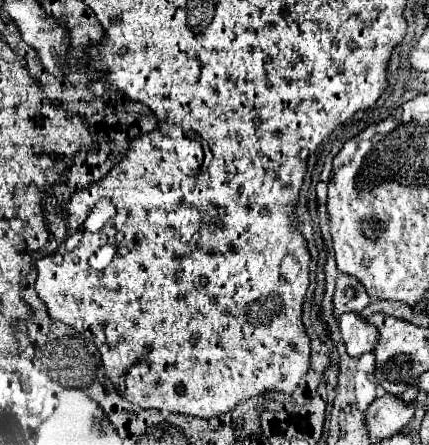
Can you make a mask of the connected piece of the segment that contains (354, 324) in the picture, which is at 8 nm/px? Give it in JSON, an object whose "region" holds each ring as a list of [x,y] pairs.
{"region":[[[343,313],[339,317],[339,331],[349,357],[359,357],[375,347],[375,327],[367,325],[357,313]]]}

